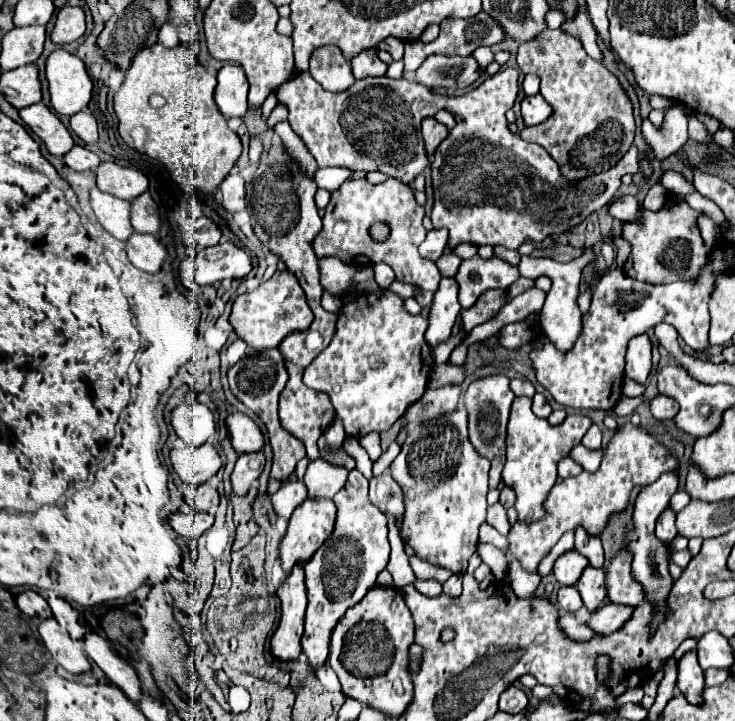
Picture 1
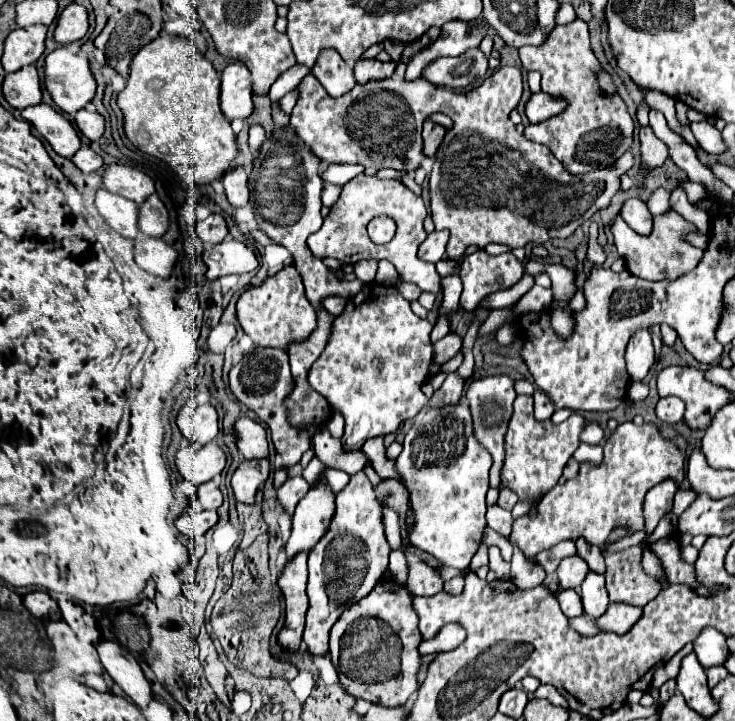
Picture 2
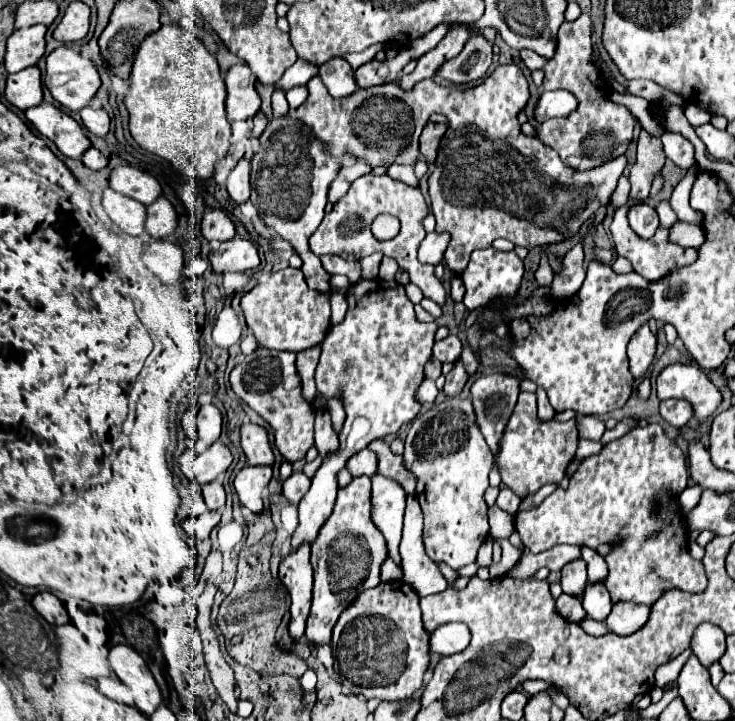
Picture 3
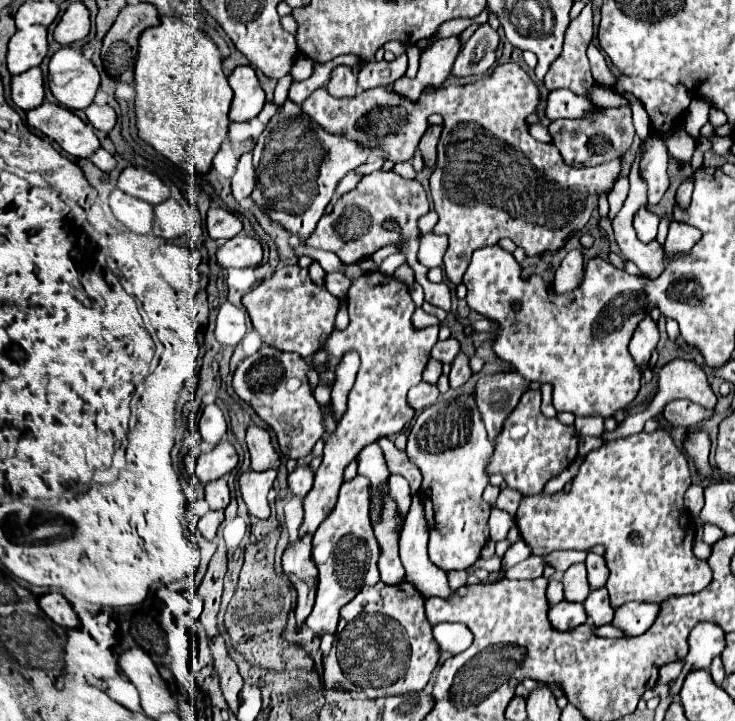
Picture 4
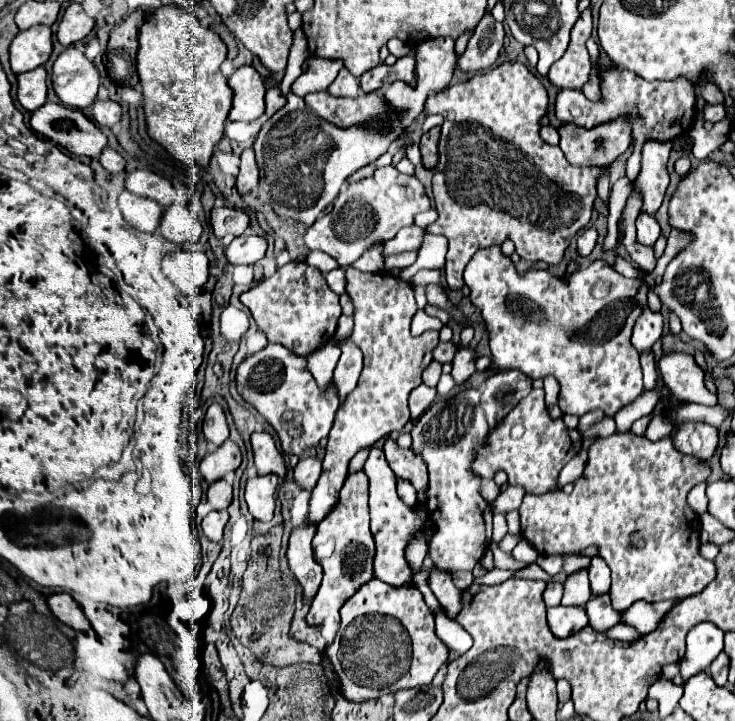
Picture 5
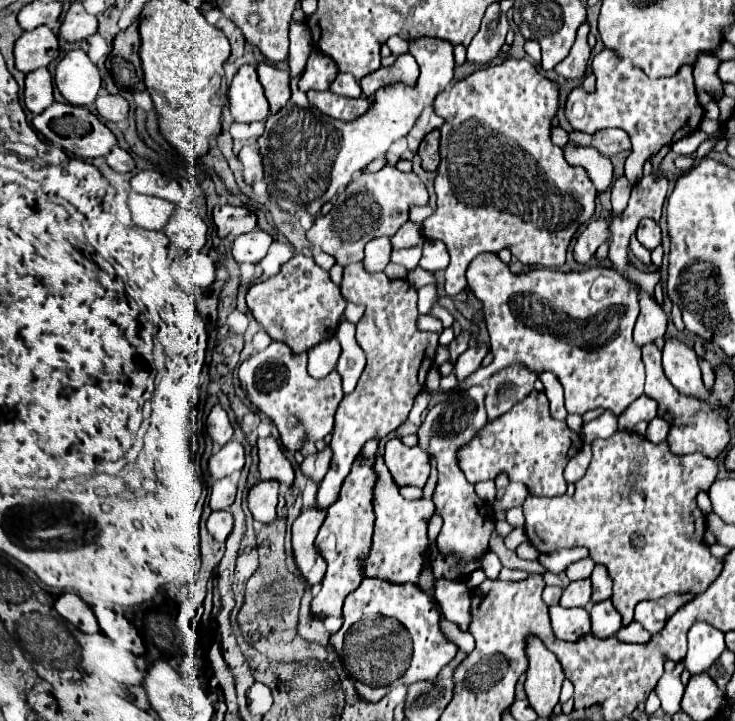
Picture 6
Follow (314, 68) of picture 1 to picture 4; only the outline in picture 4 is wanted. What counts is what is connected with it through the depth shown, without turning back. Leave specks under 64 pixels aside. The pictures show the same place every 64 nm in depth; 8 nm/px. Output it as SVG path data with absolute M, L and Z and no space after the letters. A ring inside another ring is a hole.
M336 66L330 74L330 80L326 84L326 90L334 96L334 98L344 98L344 96L356 96L360 92L358 82L356 82L356 74L352 72L352 68L348 66Z

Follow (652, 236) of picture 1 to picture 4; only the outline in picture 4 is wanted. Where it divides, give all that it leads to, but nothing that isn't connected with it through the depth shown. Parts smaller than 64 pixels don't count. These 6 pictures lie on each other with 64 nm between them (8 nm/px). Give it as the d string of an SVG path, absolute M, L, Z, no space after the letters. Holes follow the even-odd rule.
M624 202L622 210L616 214L616 218L612 220L612 228L614 228L614 238L620 246L622 258L632 260L646 278L658 278L670 262L686 256L686 252L666 254L664 246L656 240L652 240L648 244L640 242L632 228L632 218L630 218L626 202Z

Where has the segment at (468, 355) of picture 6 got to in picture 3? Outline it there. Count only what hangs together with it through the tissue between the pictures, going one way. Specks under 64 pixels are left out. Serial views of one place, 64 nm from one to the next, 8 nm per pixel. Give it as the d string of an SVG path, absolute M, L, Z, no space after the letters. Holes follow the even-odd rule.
M458 360L456 366L454 366L454 370L446 376L446 384L444 384L442 396L444 396L444 398L456 398L456 396L462 392L466 380L468 380L468 374L466 374L462 362Z

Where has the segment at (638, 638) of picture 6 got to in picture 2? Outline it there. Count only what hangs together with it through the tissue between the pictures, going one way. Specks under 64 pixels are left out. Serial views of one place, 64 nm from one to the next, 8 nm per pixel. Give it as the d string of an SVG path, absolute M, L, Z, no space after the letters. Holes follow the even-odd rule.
M578 616L578 618L568 618L568 624L580 634L580 636L594 636L596 632L600 632L594 624L594 620L590 618L584 618L584 616Z

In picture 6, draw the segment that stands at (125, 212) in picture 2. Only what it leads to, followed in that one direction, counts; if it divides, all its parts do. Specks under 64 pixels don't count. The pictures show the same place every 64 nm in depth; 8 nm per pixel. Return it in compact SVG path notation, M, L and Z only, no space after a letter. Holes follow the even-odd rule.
M130 192L128 208L130 208L130 214L132 214L132 222L138 228L162 230L164 222L168 222L168 218L170 218L172 210L176 208L176 204L164 202L160 198L152 198L152 196L142 196L142 194Z

